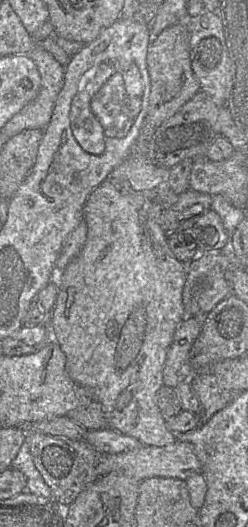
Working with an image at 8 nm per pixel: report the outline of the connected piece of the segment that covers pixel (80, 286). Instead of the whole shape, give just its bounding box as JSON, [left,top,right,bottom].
[50,22,200,447]

